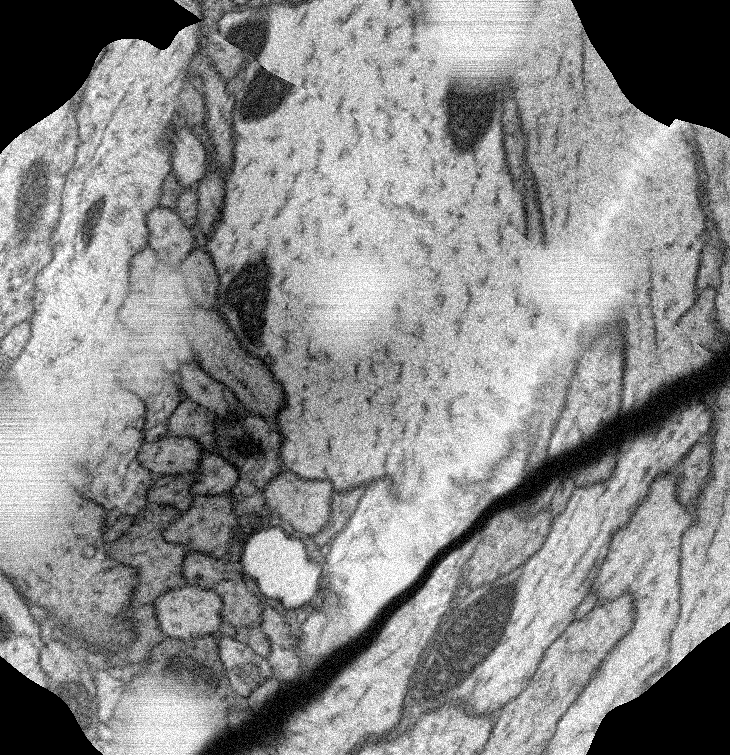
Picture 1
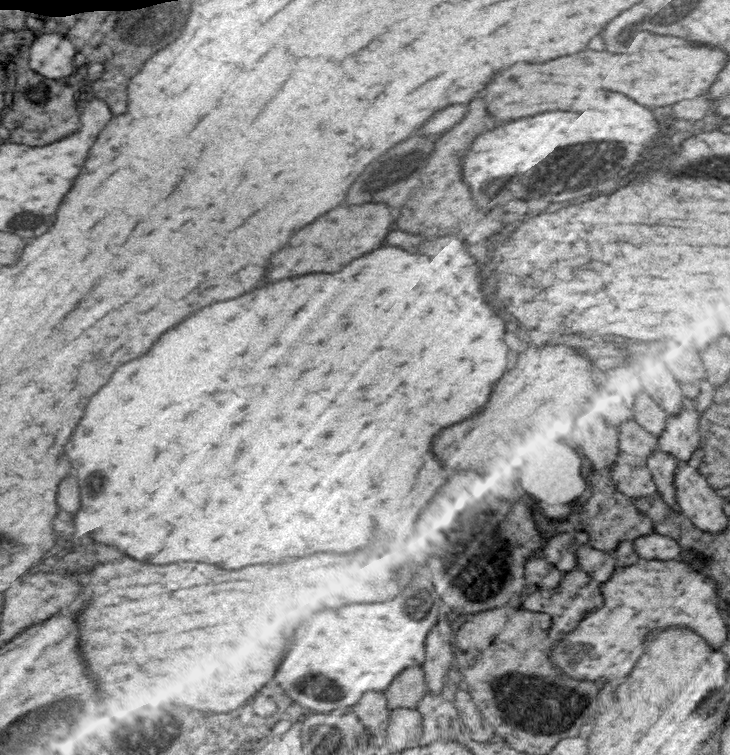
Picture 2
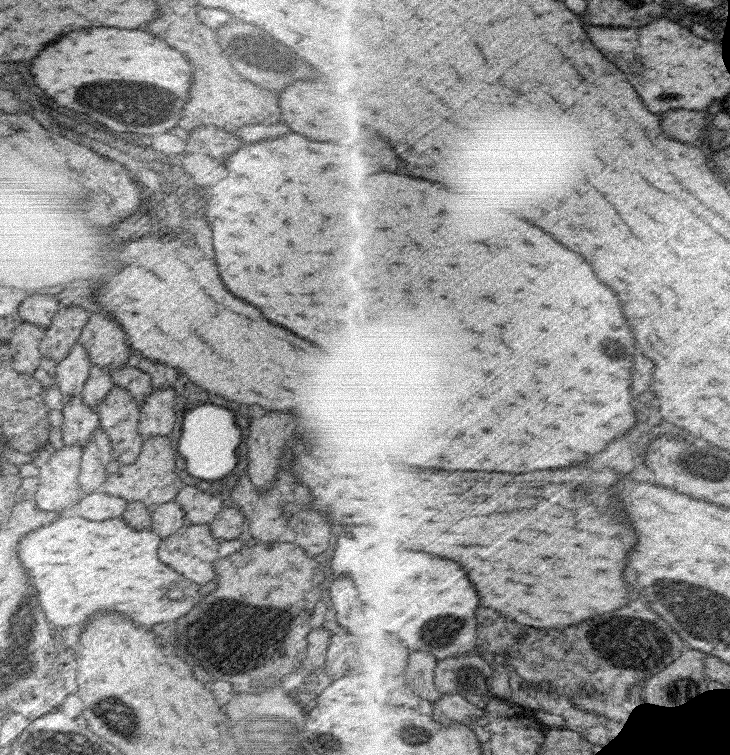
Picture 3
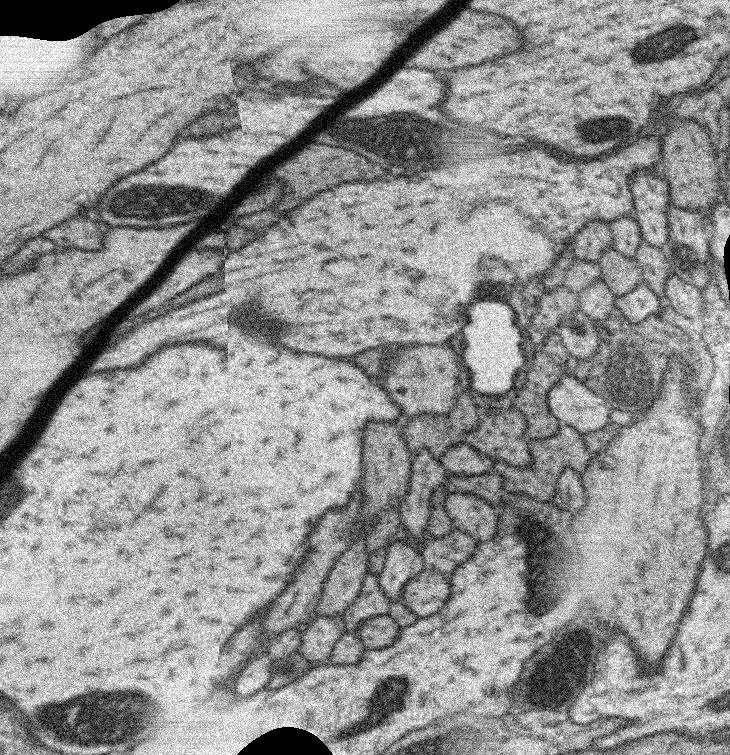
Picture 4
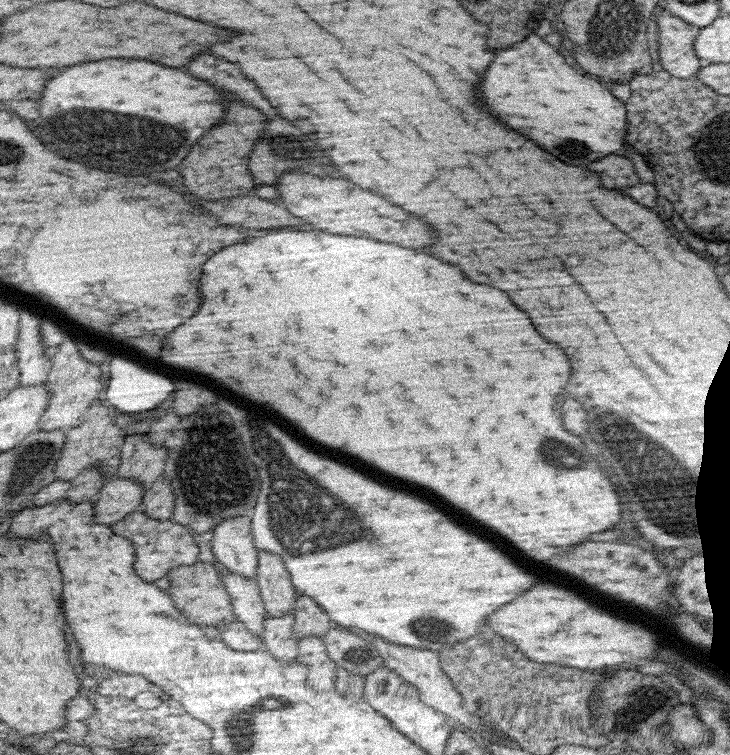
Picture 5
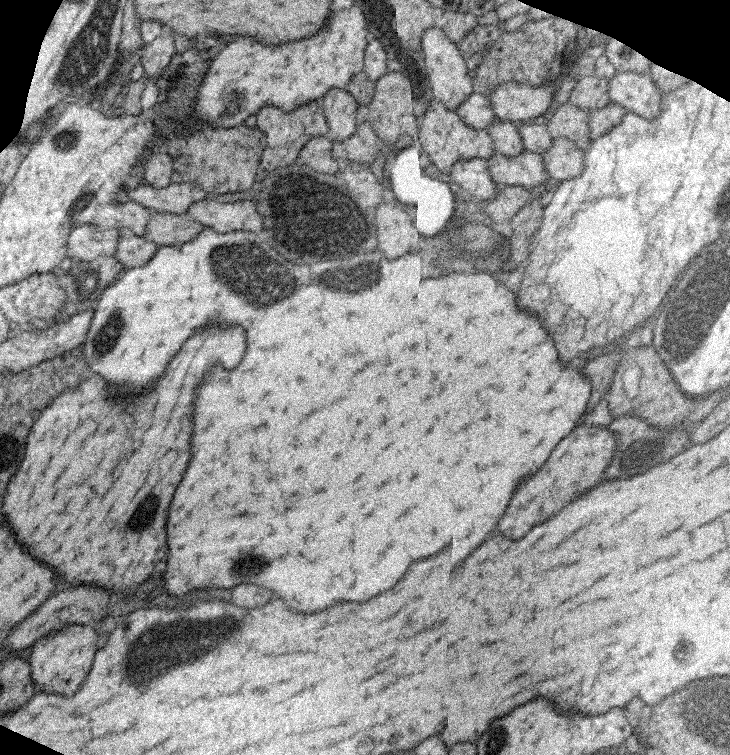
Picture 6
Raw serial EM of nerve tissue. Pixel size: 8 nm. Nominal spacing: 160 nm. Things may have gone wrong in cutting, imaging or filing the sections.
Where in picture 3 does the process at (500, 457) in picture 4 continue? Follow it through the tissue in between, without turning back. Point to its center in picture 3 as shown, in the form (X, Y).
(151, 480)

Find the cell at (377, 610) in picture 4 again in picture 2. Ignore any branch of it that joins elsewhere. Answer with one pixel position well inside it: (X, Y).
(405, 729)

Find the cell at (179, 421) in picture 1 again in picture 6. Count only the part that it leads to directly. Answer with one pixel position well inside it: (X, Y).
(315, 153)

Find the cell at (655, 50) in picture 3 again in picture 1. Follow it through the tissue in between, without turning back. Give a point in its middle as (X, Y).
(516, 619)

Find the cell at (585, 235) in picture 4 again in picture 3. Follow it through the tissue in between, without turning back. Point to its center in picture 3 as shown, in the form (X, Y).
(103, 340)

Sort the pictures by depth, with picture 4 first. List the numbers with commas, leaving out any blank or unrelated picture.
4, 1, 5, 6, 2, 3

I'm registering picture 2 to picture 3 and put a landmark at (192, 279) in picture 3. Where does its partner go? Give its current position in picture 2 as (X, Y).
(539, 347)

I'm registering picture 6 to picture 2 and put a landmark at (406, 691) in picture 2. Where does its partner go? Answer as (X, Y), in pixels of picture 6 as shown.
(148, 223)

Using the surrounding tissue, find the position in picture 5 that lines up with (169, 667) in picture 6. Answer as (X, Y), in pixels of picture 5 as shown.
(668, 475)

